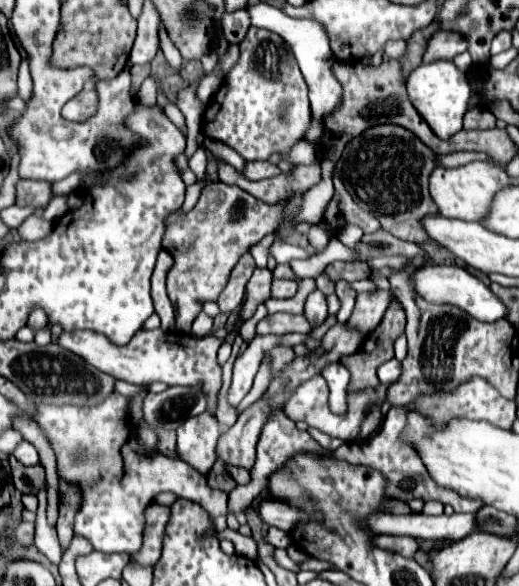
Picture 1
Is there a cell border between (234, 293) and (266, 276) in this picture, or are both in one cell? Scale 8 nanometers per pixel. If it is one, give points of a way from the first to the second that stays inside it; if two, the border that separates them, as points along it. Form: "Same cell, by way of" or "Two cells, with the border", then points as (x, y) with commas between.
Two cells, with the border (235, 313), (243, 305), (243, 300), (245, 300), (245, 292), (248, 281), (252, 278), (253, 272), (257, 268)

